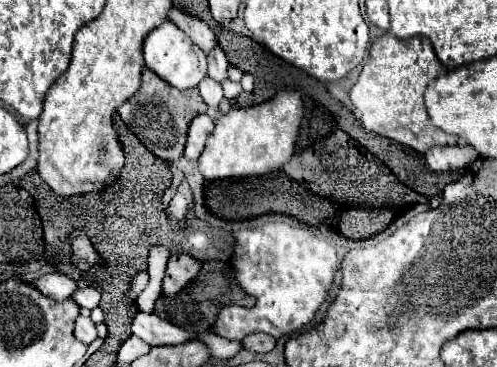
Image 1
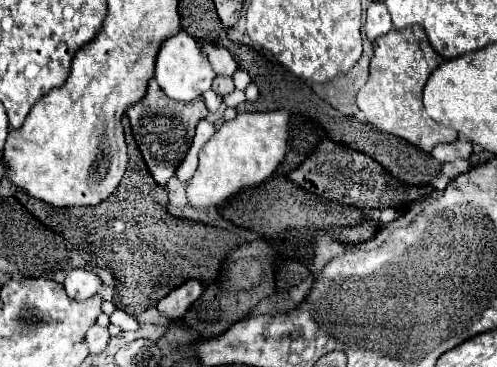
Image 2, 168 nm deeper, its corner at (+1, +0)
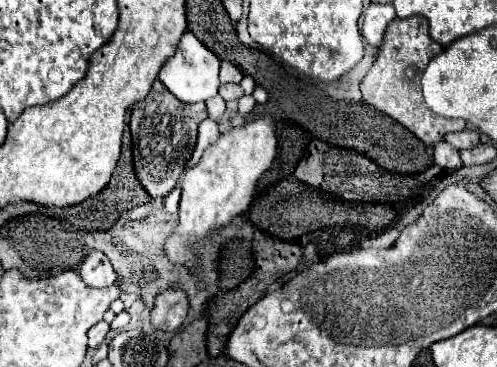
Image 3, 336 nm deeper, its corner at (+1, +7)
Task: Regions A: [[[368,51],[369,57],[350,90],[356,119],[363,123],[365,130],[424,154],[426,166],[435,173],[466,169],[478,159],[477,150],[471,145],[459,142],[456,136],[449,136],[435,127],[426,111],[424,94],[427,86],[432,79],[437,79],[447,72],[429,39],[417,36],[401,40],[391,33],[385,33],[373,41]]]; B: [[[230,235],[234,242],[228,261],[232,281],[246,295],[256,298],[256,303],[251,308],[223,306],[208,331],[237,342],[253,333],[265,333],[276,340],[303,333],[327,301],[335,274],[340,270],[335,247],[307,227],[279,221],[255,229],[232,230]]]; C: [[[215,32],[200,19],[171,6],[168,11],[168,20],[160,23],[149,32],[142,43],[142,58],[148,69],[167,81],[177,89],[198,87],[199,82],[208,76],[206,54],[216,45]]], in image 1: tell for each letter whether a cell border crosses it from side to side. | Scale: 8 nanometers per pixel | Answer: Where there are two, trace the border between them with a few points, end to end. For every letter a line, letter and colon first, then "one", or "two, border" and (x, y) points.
A: two, border (459, 142), (454, 145), (430, 146), (423, 153)
B: one
C: two, border (168, 20), (174, 22), (205, 54)

